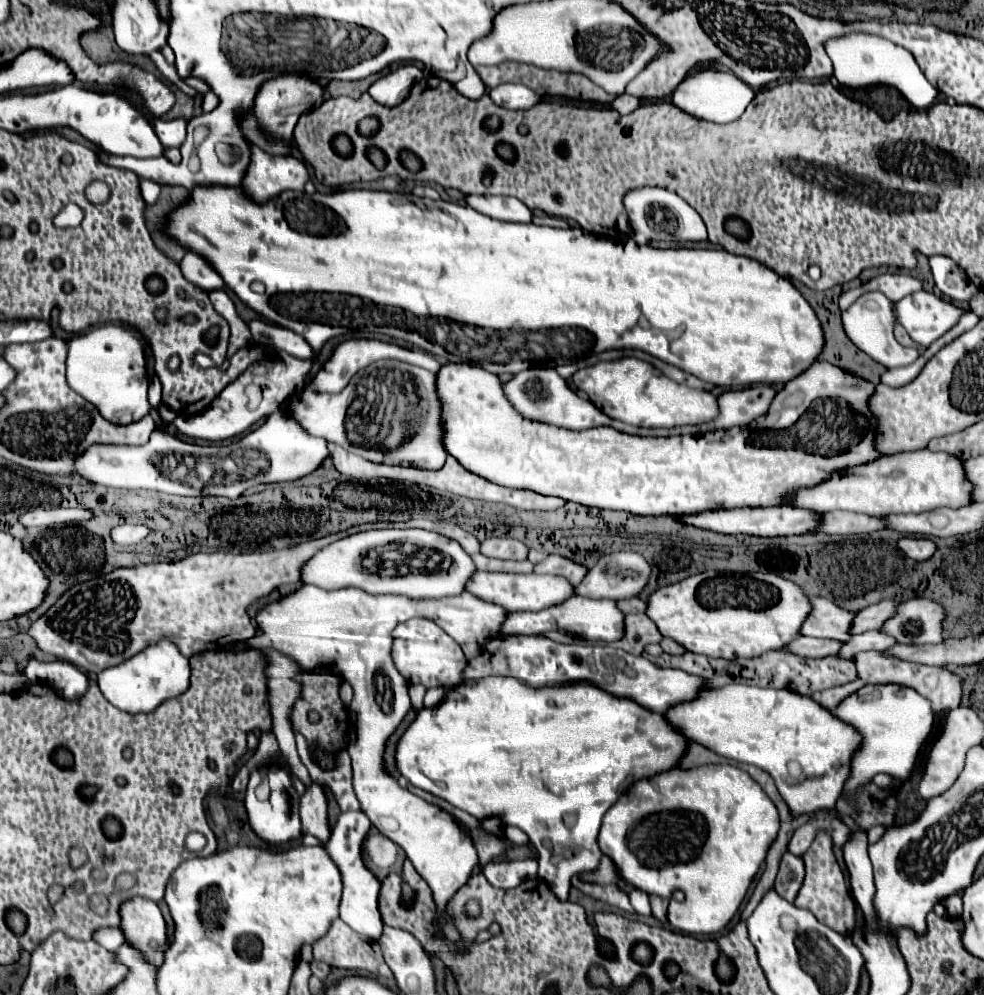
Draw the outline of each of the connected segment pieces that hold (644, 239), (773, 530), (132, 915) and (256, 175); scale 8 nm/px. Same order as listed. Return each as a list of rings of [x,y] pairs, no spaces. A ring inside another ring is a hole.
[[[641,187],[633,189],[625,195],[625,209],[635,231],[633,239],[639,245],[647,245],[649,241],[705,241],[707,229],[701,215],[683,201],[677,193],[671,193],[661,187]]]
[[[777,505],[777,507],[743,507],[743,509],[733,509],[733,511],[703,511],[701,515],[681,515],[681,523],[693,525],[699,529],[709,529],[715,533],[725,533],[725,535],[759,535],[759,537],[785,537],[785,535],[803,535],[807,531],[813,531],[817,521],[821,517],[813,511],[789,507],[789,505]]]
[[[131,897],[119,907],[121,923],[119,929],[125,941],[141,951],[149,963],[157,969],[163,963],[163,955],[169,949],[165,919],[155,901],[141,897]]]
[[[257,145],[251,151],[253,159],[241,185],[255,201],[263,203],[287,189],[303,191],[305,181],[309,181],[309,171],[301,159],[273,157]]]

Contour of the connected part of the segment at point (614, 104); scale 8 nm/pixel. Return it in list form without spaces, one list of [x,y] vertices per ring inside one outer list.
[[[623,93],[623,95],[615,97],[615,99],[609,103],[609,107],[611,107],[611,109],[615,109],[615,111],[619,111],[621,115],[627,115],[627,113],[635,111],[639,105],[641,105],[641,101],[639,101],[637,97],[627,95],[627,93]]]

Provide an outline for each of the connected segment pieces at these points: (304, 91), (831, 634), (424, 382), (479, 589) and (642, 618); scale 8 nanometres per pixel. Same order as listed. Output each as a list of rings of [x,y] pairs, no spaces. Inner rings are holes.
[[[281,75],[281,77],[275,77],[275,79],[267,81],[259,89],[257,99],[255,99],[255,117],[257,117],[257,123],[259,123],[263,133],[269,133],[263,127],[275,127],[275,131],[269,133],[271,137],[277,137],[281,141],[291,141],[291,133],[293,133],[293,127],[295,127],[297,119],[305,111],[309,111],[313,107],[319,107],[321,103],[323,103],[323,97],[321,97],[321,91],[317,91],[317,83],[313,83],[307,77]],[[293,107],[297,107],[297,117],[287,117],[287,113],[291,113]]]
[[[809,597],[809,601],[813,603],[813,611],[809,613],[809,619],[805,619],[801,635],[841,641],[847,641],[851,637],[849,627],[855,613],[843,611],[841,607],[823,597]]]
[[[409,365],[409,375],[415,383],[415,393],[419,397],[419,413],[413,419],[413,435],[401,443],[397,449],[387,451],[387,461],[381,463],[389,463],[389,465],[411,465],[417,469],[429,469],[429,471],[437,471],[443,467],[447,453],[441,445],[441,409],[437,403],[437,395],[435,395],[435,373],[425,371],[421,367],[413,367]]]
[[[475,571],[469,577],[469,583],[465,587],[469,593],[501,605],[505,611],[541,611],[547,607],[553,607],[557,603],[563,603],[573,595],[573,585],[569,585],[567,579],[557,575],[537,575],[537,573],[485,573]]]
[[[629,613],[625,615],[625,635],[609,645],[623,649],[631,655],[641,655],[647,643],[659,643],[661,637],[663,635],[653,623],[649,623],[649,617],[645,613]]]

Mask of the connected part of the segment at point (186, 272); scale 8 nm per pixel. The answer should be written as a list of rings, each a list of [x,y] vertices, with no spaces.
[[[187,253],[181,261],[181,273],[183,277],[193,283],[195,287],[203,289],[203,291],[215,291],[215,289],[223,289],[225,283],[221,281],[221,277],[211,269],[211,265],[201,259],[199,255],[193,255],[193,253]]]

